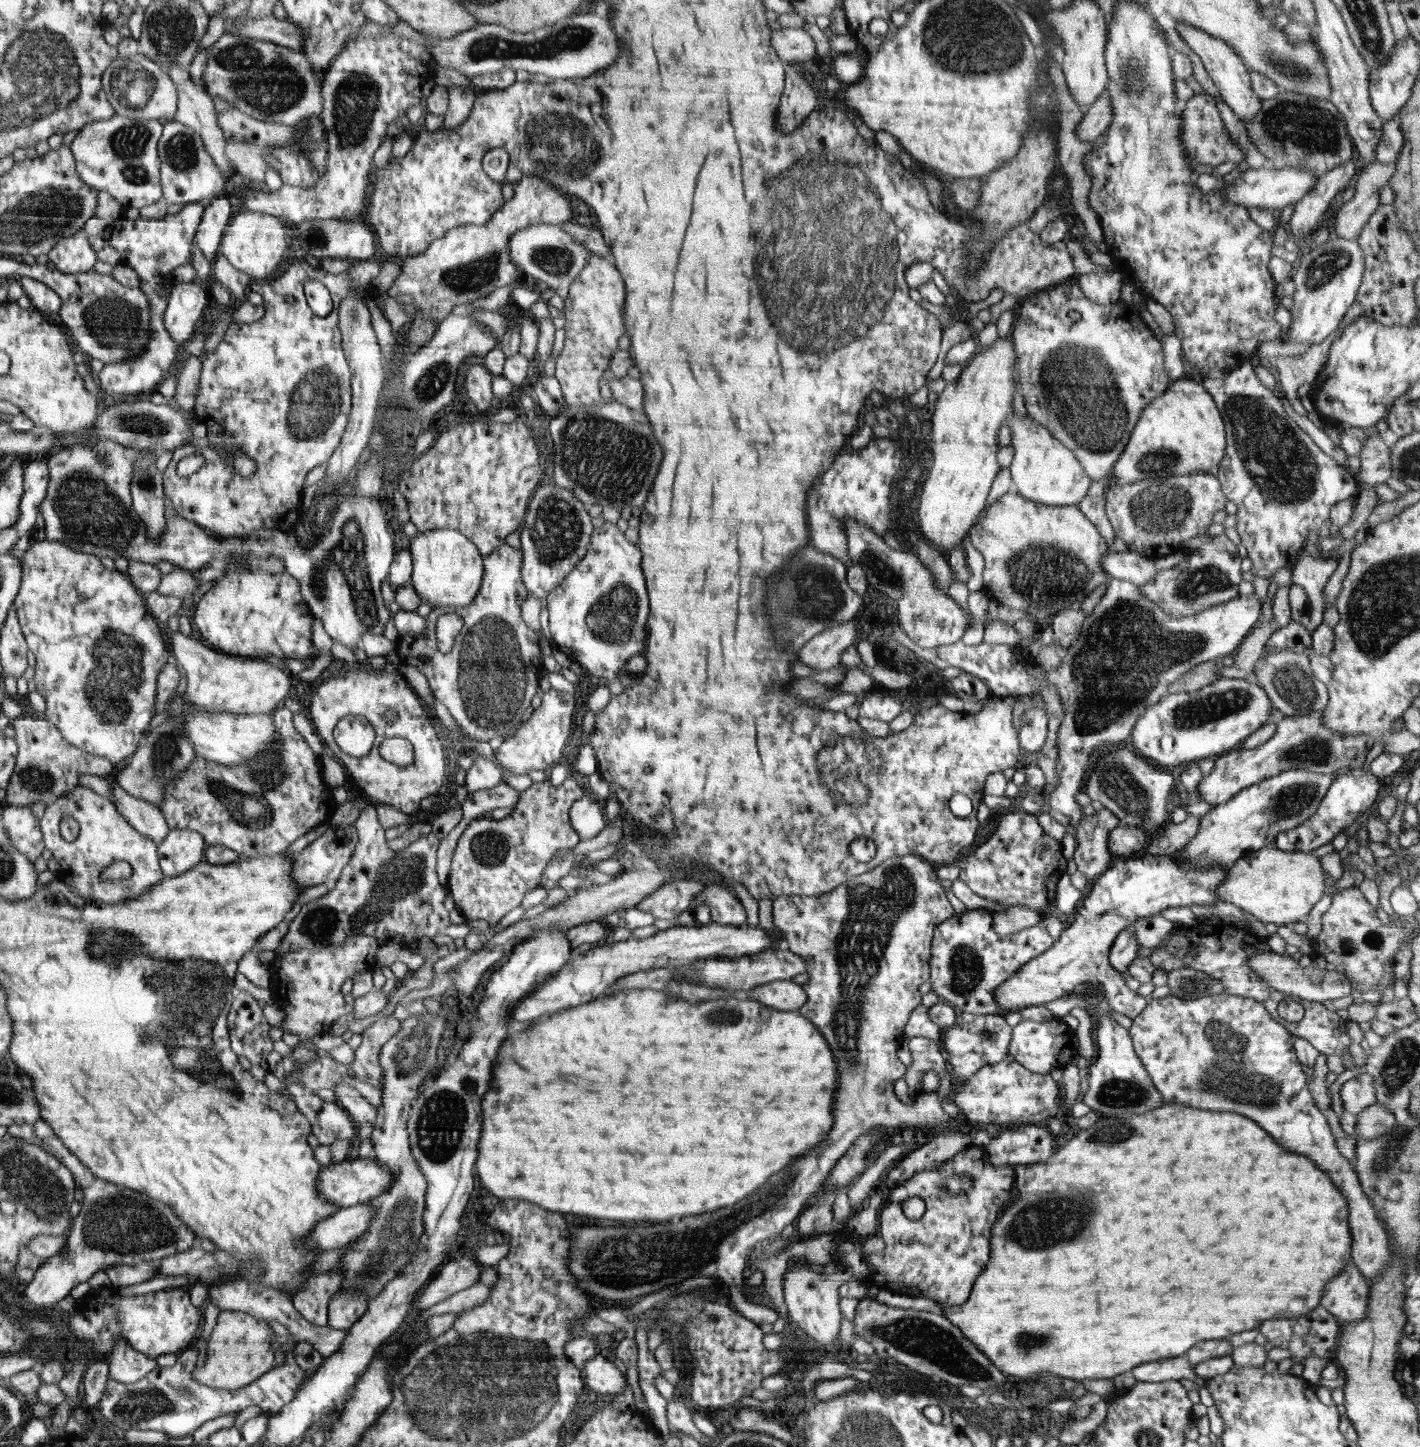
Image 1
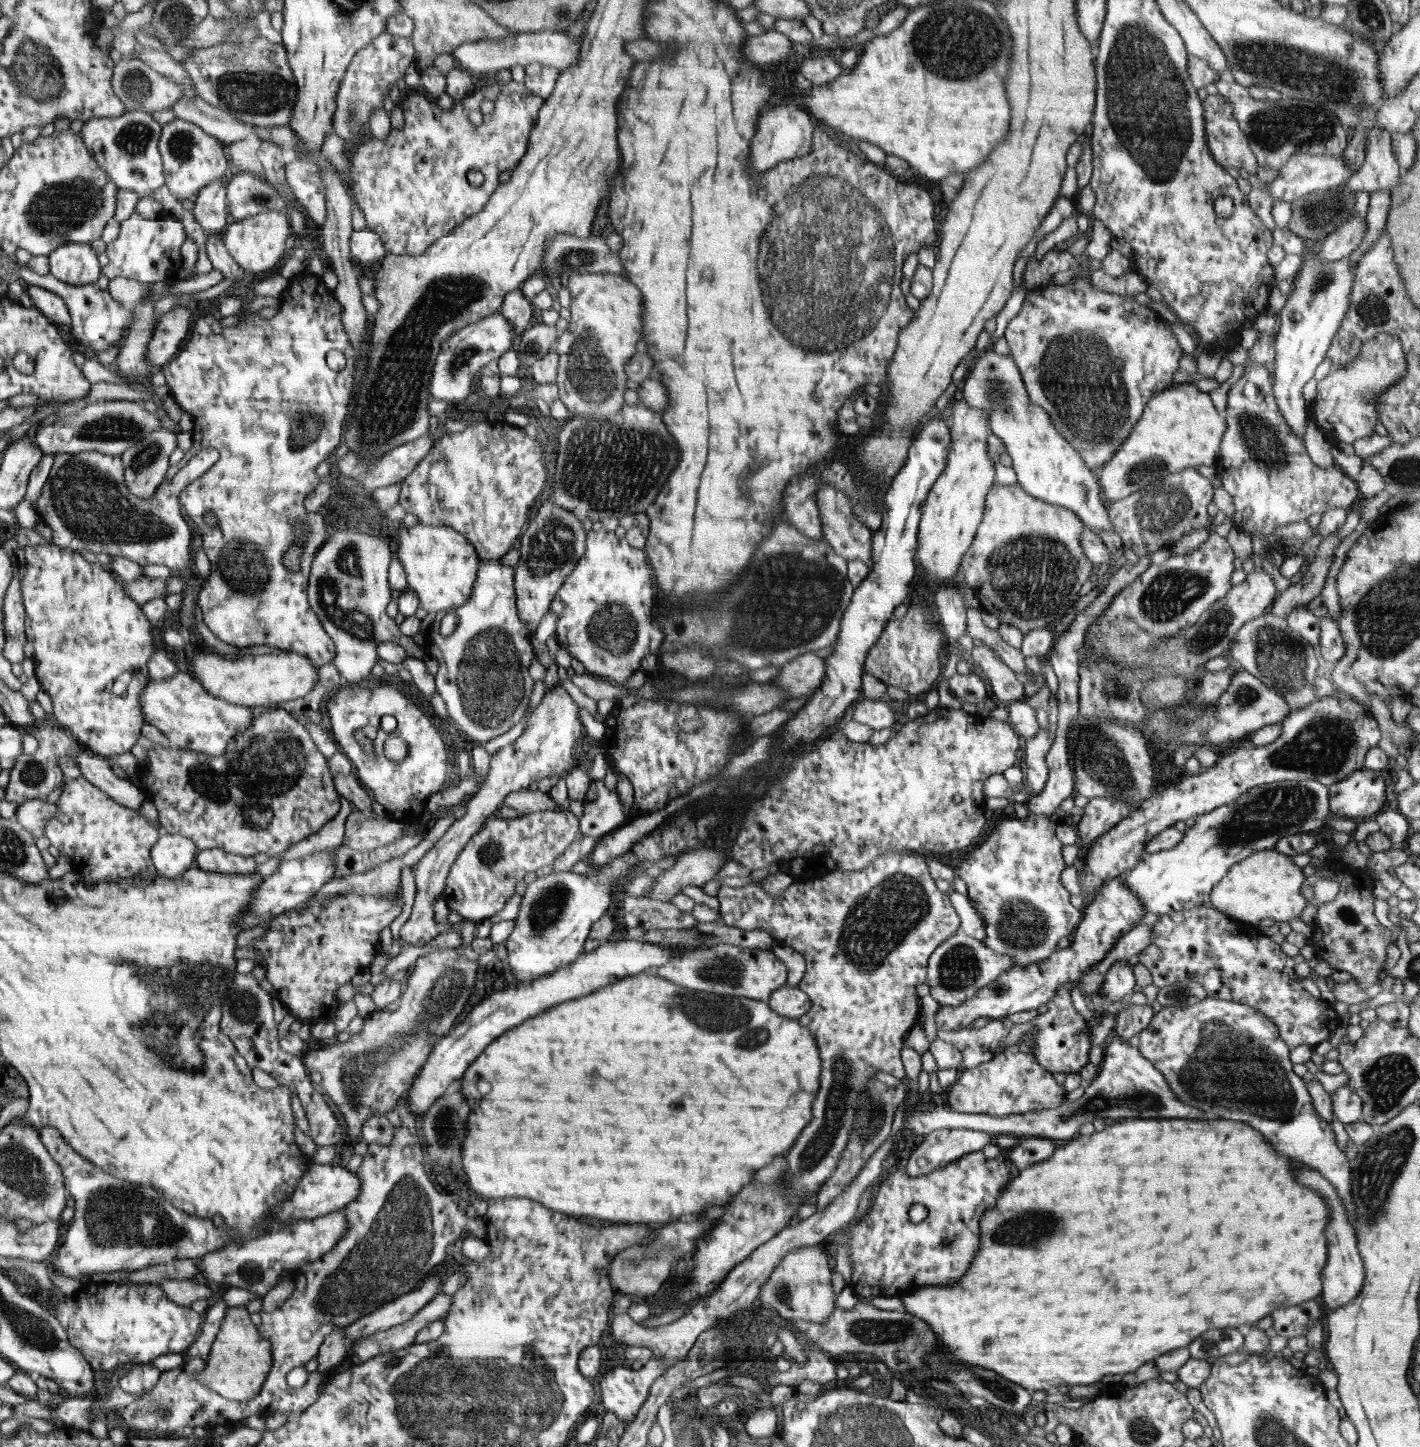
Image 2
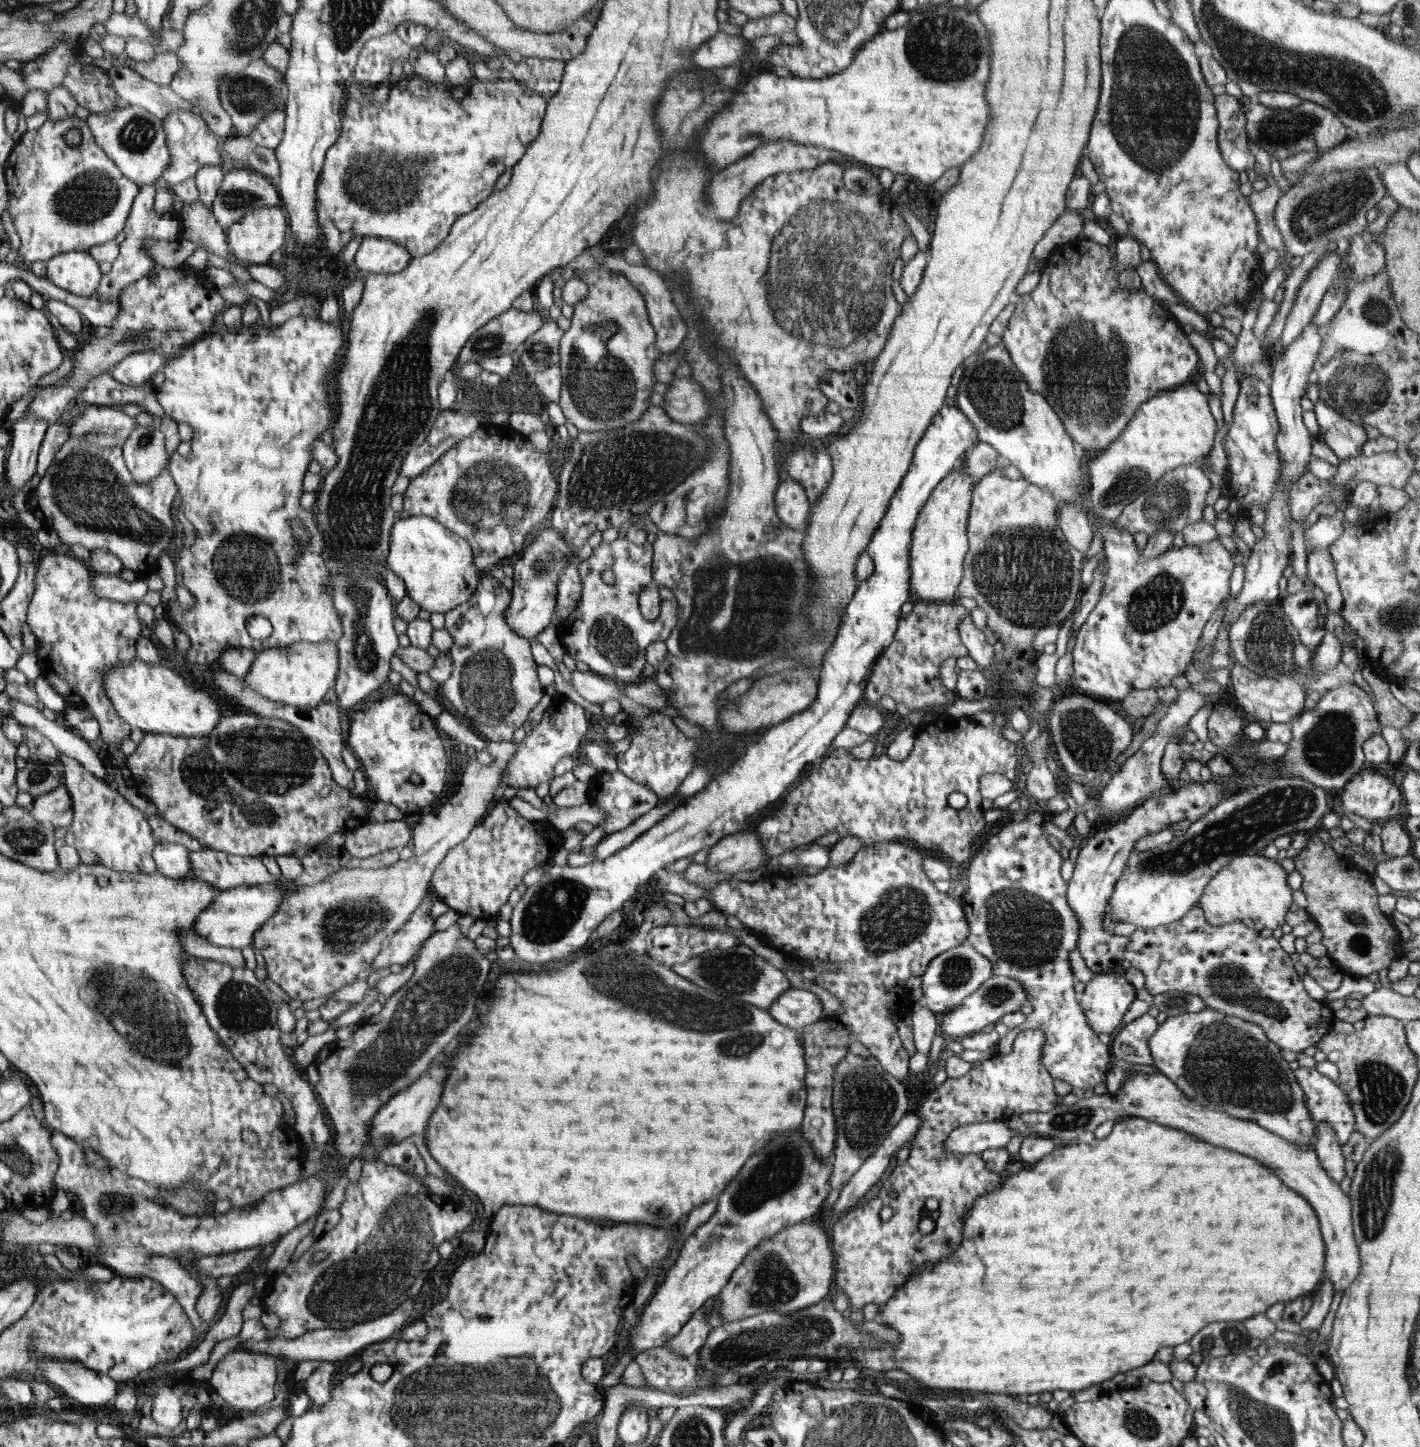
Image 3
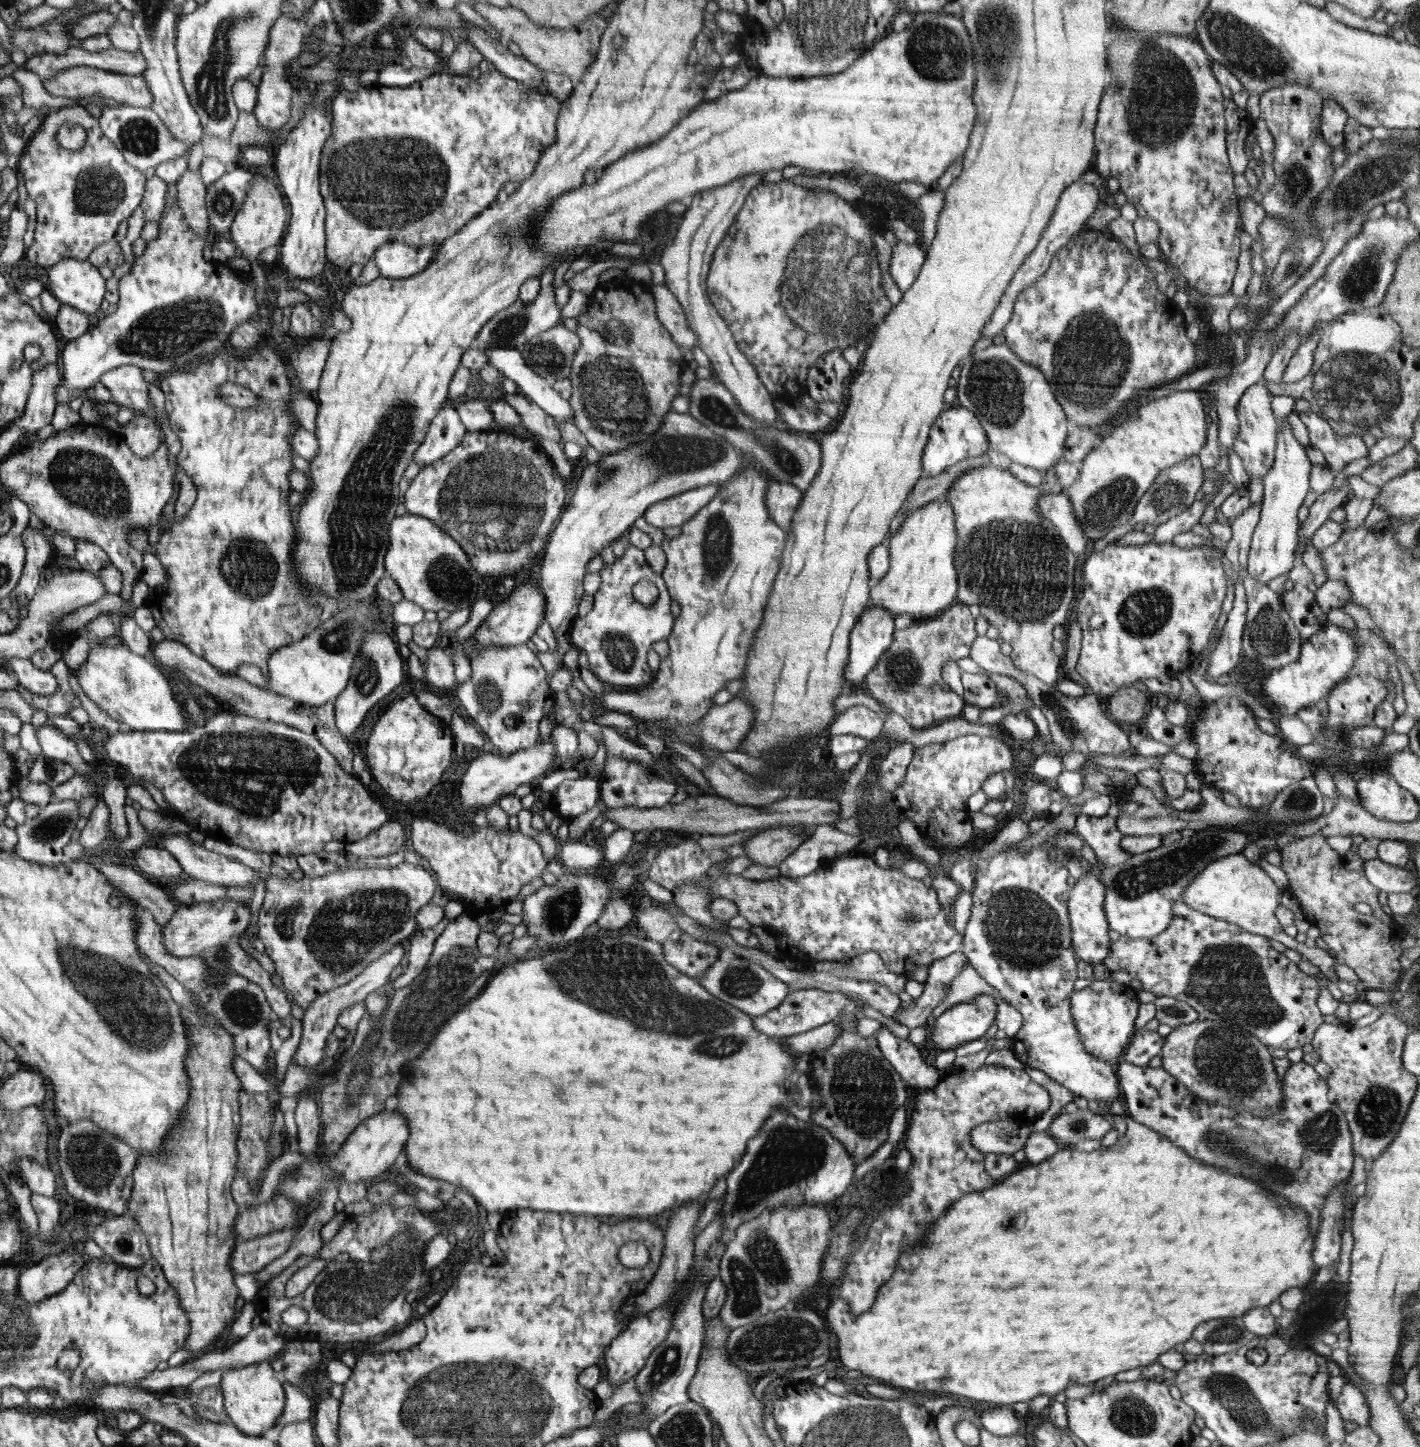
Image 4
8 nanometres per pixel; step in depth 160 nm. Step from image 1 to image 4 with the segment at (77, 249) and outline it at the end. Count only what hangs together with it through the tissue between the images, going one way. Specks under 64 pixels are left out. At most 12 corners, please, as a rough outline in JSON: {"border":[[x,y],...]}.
{"border":[[89,261],[48,268],[46,289],[62,305],[88,316],[107,295]]}

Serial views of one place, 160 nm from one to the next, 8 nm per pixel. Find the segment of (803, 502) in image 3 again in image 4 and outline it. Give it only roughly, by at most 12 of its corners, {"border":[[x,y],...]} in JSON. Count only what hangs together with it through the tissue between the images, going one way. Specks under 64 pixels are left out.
{"border":[[770,480],[765,503],[773,522],[788,532],[803,491]]}

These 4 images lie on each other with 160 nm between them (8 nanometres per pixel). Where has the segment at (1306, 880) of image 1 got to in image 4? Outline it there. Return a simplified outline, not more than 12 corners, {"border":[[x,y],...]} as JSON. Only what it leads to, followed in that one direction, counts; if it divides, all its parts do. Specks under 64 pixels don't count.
{"border":[[1242,852],[1214,860],[1190,908],[1281,942],[1336,983],[1336,960],[1284,933],[1282,890]]}

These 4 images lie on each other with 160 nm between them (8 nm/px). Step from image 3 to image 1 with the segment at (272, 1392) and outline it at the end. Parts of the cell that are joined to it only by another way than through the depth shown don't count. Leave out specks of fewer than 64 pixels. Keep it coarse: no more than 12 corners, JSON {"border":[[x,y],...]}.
{"border":[[219,1311],[193,1379],[232,1392],[274,1364],[270,1322]]}

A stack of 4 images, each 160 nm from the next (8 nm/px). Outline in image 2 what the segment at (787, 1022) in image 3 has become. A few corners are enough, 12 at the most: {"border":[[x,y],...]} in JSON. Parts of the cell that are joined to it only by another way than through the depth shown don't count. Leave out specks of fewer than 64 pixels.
{"border":[[788,984],[772,991],[769,1008],[797,1020],[812,1008],[808,995]]}

